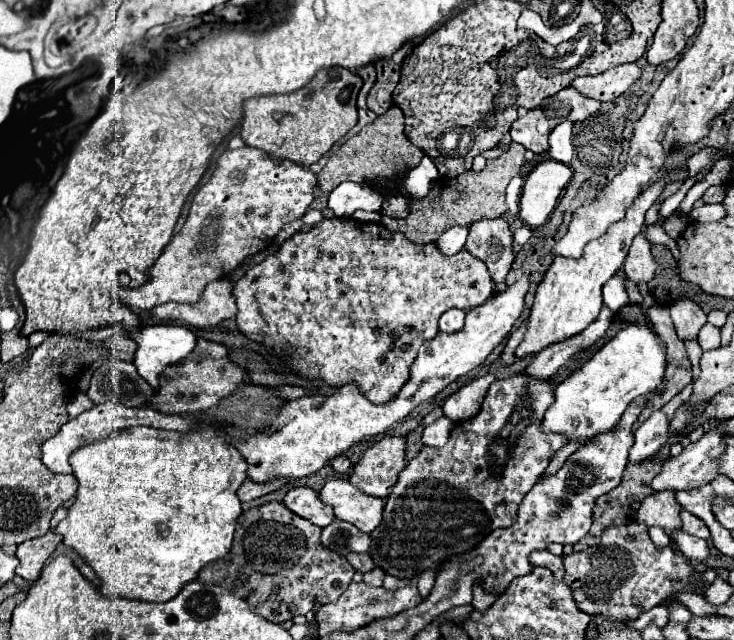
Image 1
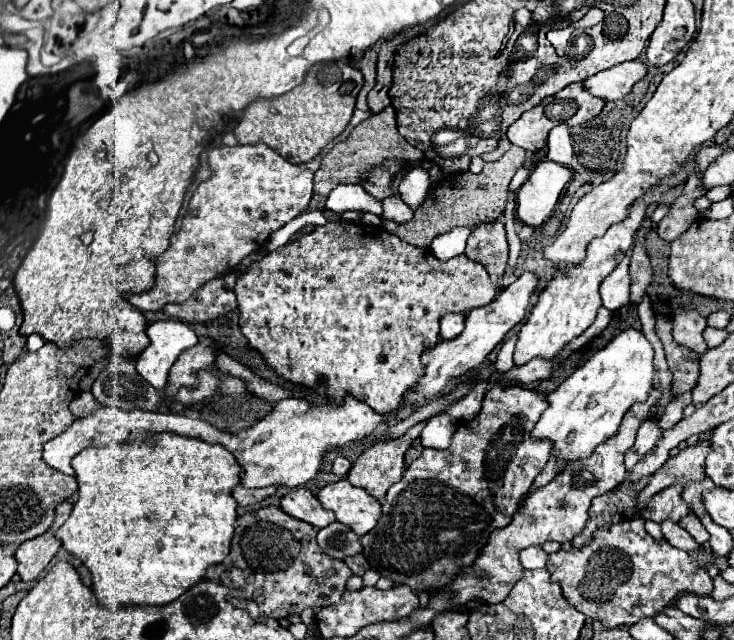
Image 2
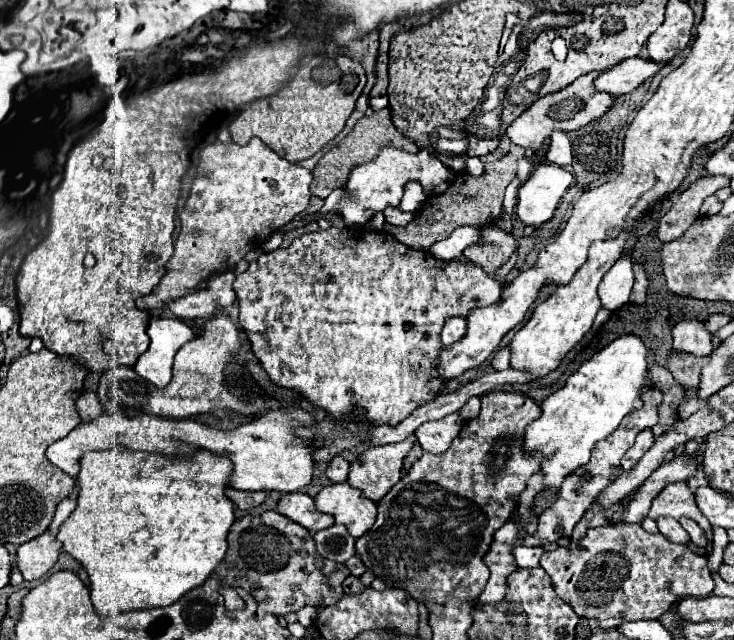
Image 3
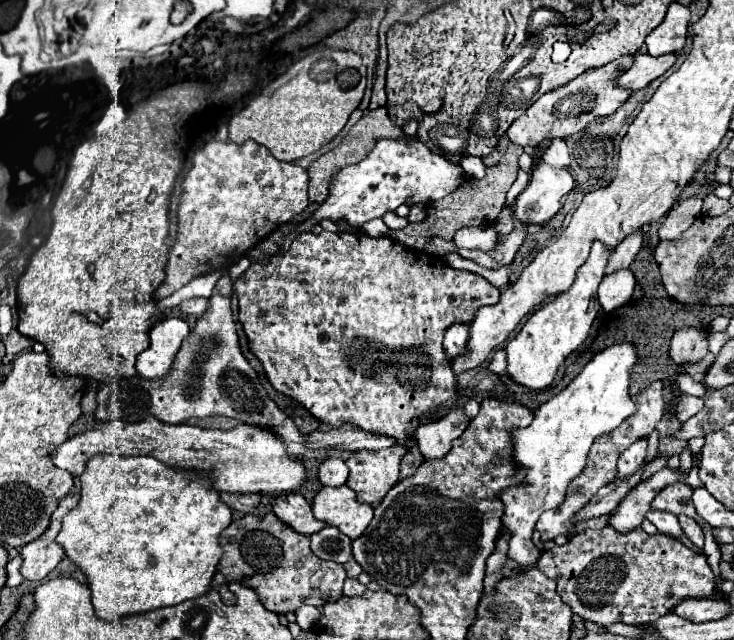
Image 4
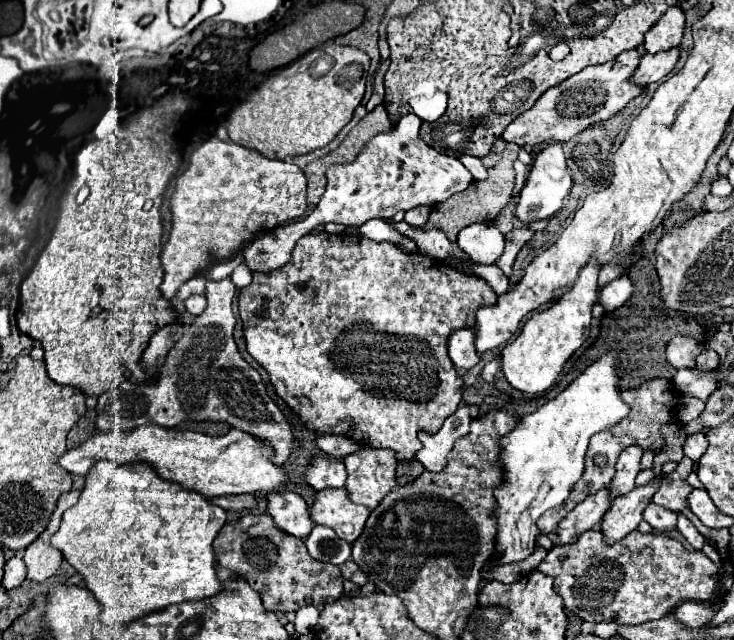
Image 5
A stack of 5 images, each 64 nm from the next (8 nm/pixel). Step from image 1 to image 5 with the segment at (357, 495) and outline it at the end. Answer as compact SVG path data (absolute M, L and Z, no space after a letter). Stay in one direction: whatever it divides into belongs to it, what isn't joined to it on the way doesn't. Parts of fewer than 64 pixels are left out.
M328 488L316 494L310 508L310 518L316 524L336 530L336 534L352 544L364 530L370 510L348 500L344 488Z

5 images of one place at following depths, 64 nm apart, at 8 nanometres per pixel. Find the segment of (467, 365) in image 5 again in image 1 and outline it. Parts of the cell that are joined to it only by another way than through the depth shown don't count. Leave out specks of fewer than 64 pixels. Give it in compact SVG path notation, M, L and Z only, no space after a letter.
M448 310L440 318L440 332L452 334L452 332L458 332L462 326L464 326L464 312L462 310Z

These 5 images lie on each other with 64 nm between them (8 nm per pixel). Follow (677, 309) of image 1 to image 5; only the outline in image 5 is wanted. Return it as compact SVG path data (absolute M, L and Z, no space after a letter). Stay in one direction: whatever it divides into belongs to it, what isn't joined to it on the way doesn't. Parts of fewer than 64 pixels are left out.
M676 336L668 348L666 348L666 360L674 368L694 368L696 356L704 350L702 344L698 344L690 336Z

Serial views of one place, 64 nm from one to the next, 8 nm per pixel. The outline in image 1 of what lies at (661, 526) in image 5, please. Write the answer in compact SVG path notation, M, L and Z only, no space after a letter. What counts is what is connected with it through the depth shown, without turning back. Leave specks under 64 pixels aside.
M674 530L670 534L670 540L680 548L680 552L690 558L690 560L696 560L696 562L704 562L710 554L708 550L708 544L696 536L690 536L690 534L684 534L684 530Z

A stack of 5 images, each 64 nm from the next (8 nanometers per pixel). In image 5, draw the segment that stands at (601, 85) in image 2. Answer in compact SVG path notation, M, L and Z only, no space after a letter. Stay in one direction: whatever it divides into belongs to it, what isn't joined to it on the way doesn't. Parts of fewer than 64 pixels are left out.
M672 48L660 54L646 54L632 76L632 84L646 86L650 82L658 82L666 78L674 70L678 56L680 56L680 48Z

